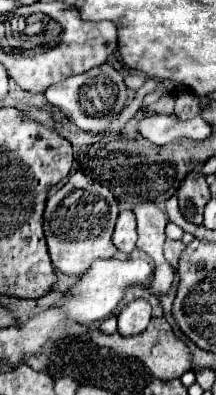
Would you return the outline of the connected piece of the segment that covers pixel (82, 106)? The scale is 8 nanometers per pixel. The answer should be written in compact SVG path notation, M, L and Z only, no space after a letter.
M108 62L94 66L92 70L66 78L64 82L58 82L50 86L44 92L46 100L62 110L62 114L80 130L84 132L104 132L110 128L110 122L114 116L122 112L122 108L128 102L128 86L124 84L124 76L112 68Z

